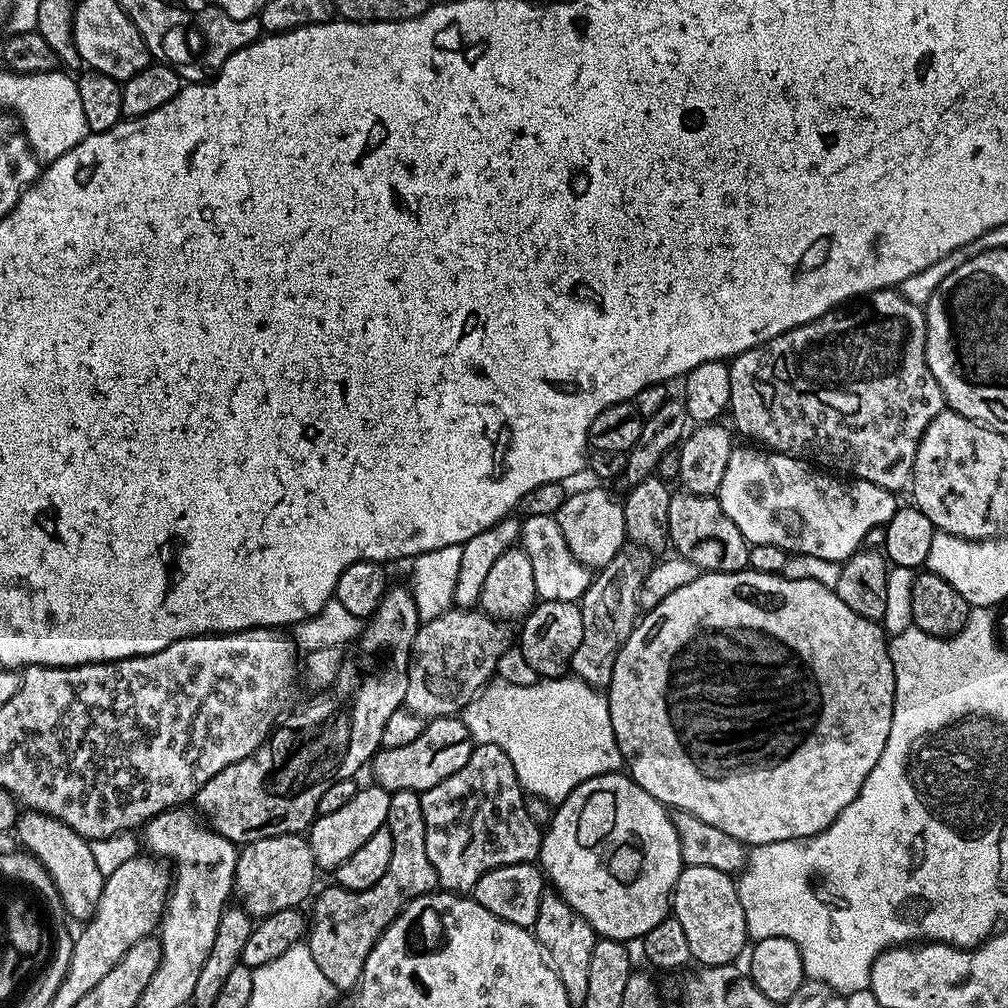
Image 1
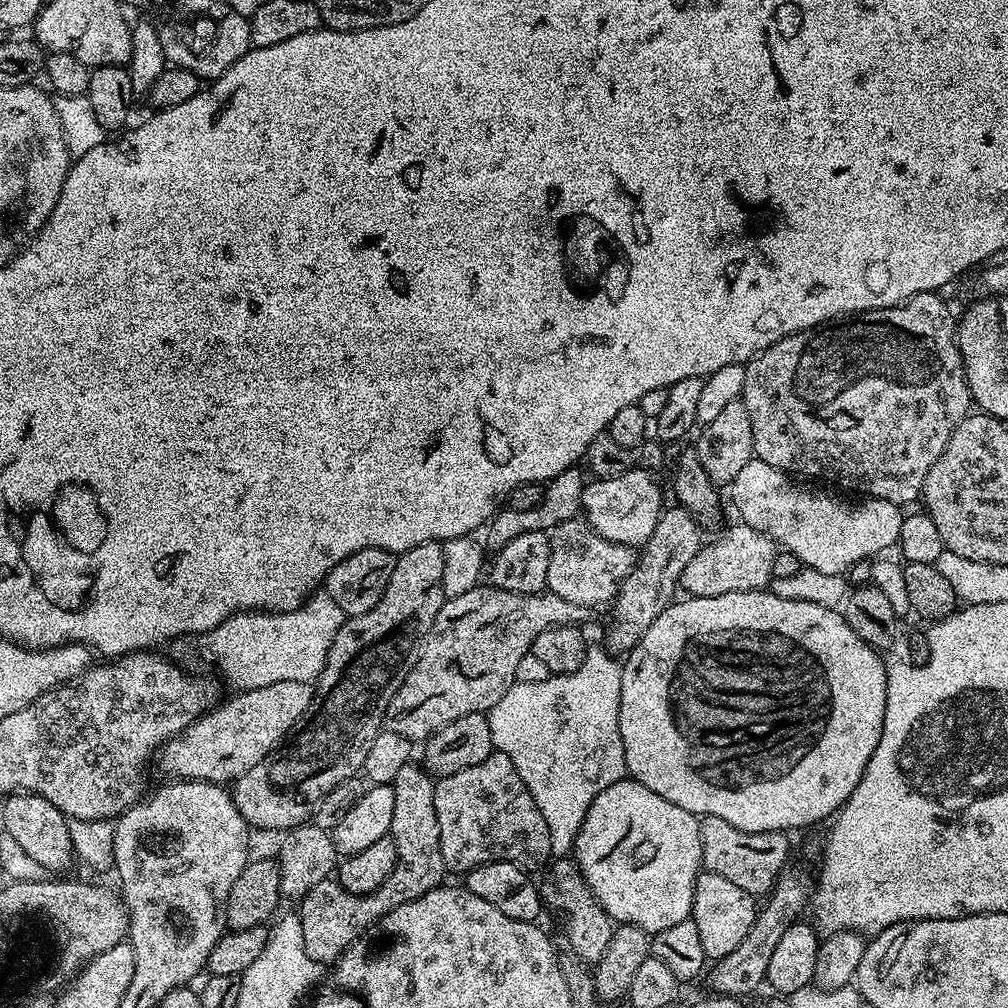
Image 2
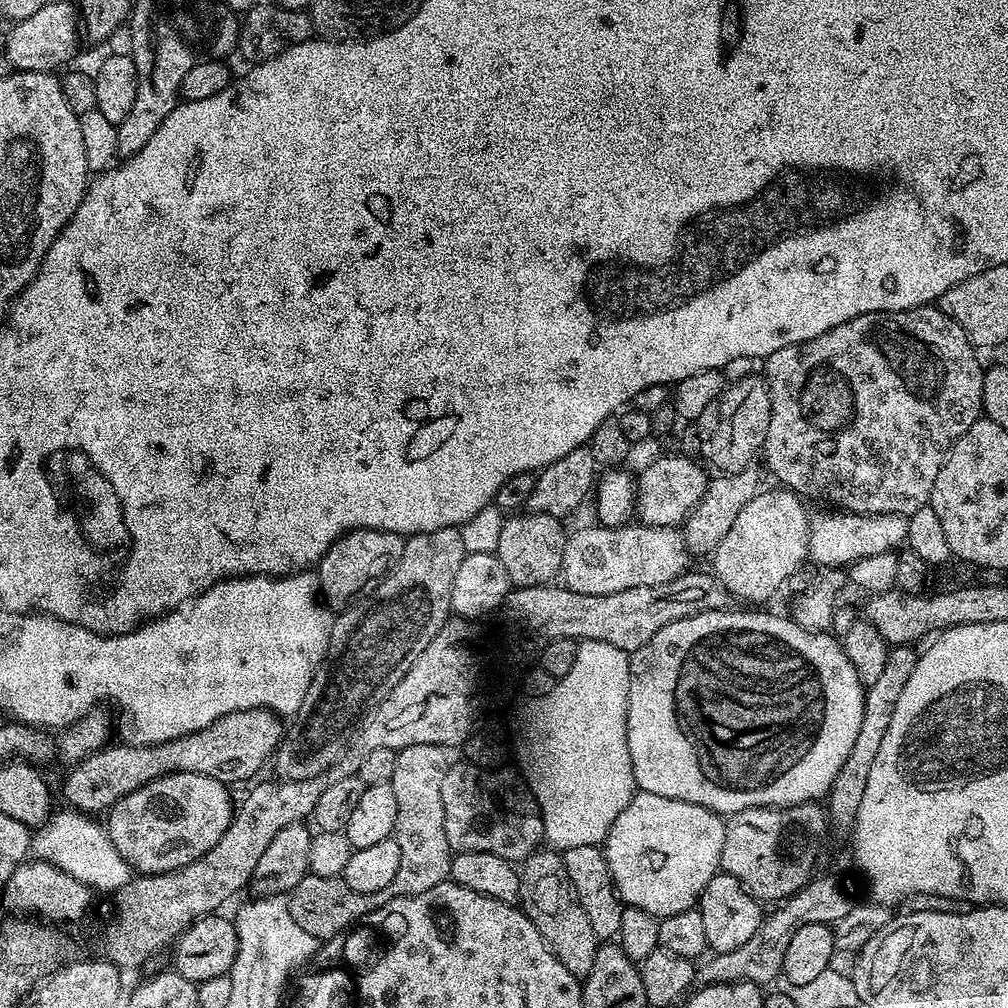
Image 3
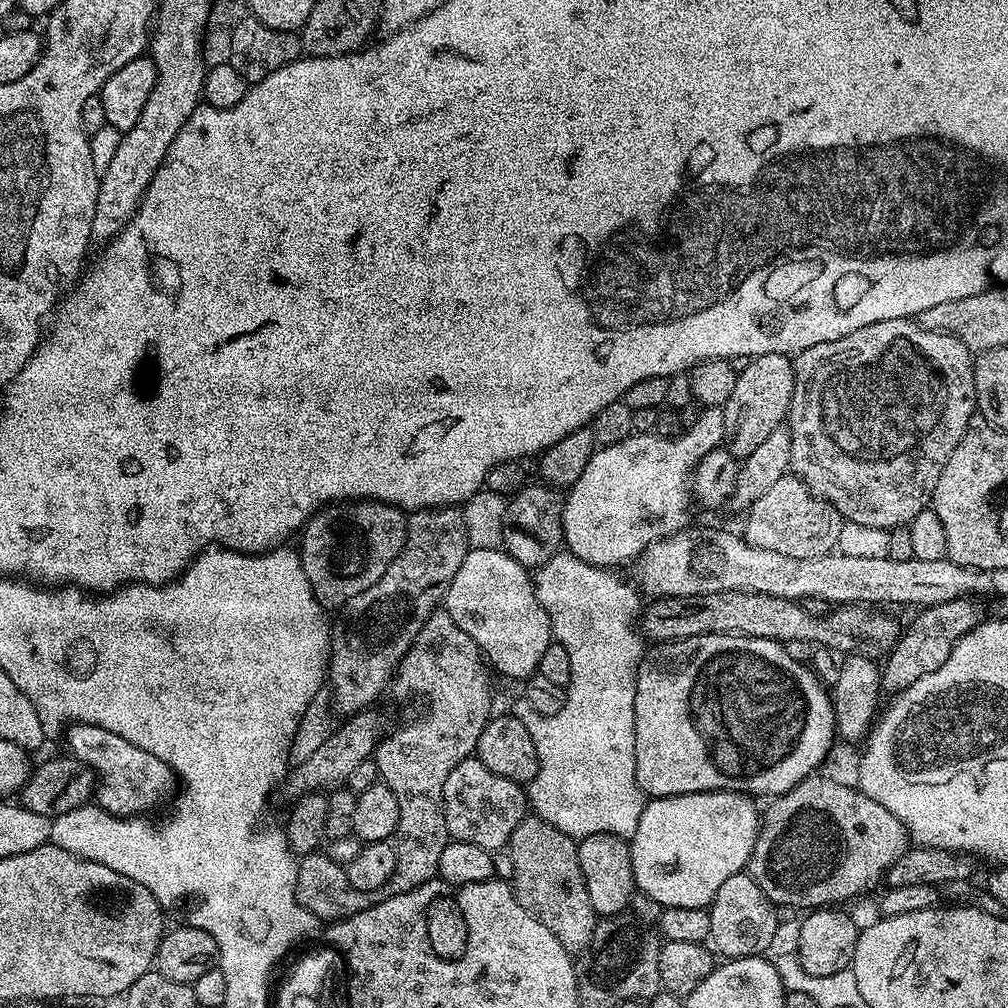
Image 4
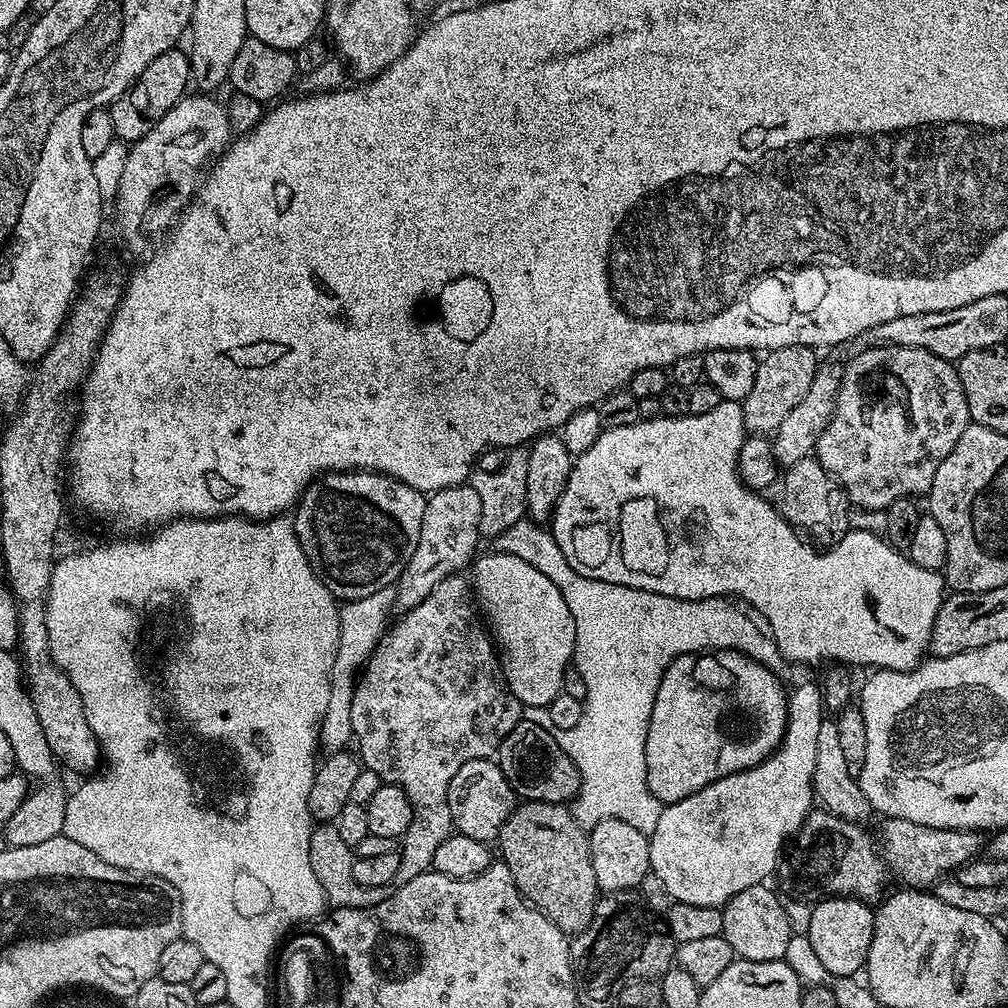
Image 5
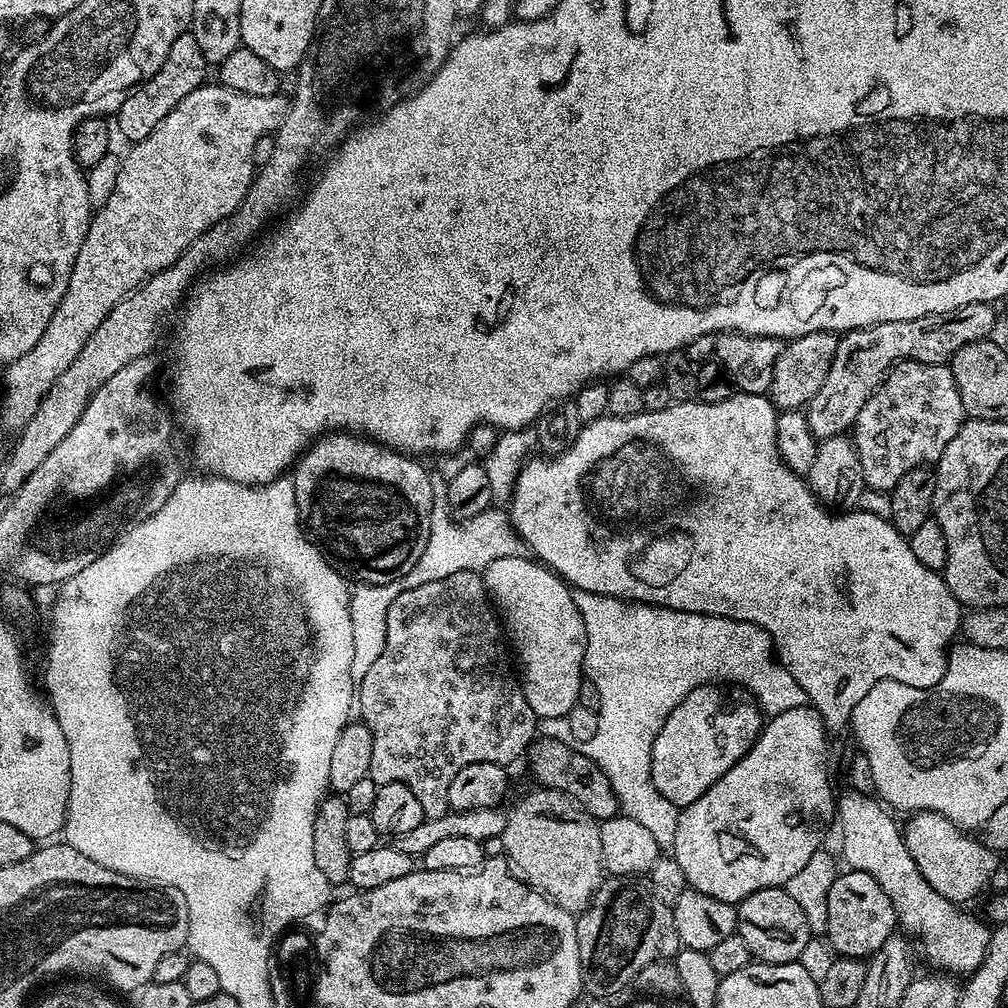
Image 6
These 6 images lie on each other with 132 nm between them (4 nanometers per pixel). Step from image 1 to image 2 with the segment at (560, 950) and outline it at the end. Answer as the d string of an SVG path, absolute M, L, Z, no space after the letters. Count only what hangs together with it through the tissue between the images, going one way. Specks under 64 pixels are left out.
M556 858L547 865L545 874L538 880L540 889L540 903L545 909L548 908L560 919L560 924L564 927L564 936L568 939L571 955L577 960L585 962L595 962L602 958L602 950L610 946L610 938L614 922L602 910L600 903L594 898L587 886L584 884L584 875L576 865L575 859Z

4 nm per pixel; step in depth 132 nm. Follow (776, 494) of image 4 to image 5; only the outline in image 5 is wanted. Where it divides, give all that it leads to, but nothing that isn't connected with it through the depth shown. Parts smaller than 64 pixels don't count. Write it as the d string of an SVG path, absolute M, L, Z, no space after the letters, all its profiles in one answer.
M815 455L804 456L798 462L794 462L793 464L787 465L785 472L788 472L788 473L786 473L785 476L783 473L783 476L782 476L782 484L784 480L784 493L782 493L780 496L780 504L778 503L779 511L782 513L782 515L784 515L784 517L788 519L789 524L791 524L793 528L797 530L802 530L803 535L807 537L809 541L815 542L817 545L820 545L820 546L831 546L838 543L838 541L840 541L841 538L843 538L843 536L850 531L848 526L848 514L850 511L850 501L849 501L848 495L846 495L846 493L844 492L844 487L841 486L840 483L836 481L834 477L831 476L831 474L828 473L828 471L824 467L822 467L820 463L818 463L818 461L816 461Z

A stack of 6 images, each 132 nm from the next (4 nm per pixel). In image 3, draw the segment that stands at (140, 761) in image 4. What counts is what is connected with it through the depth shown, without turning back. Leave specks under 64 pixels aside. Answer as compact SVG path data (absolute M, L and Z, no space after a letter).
M171 772L168 776L159 776L146 786L126 794L106 813L108 836L118 846L118 854L133 870L140 874L157 876L163 872L173 872L175 868L194 862L206 854L226 834L234 815L234 799L229 785L218 778L206 778L206 774L193 772Z

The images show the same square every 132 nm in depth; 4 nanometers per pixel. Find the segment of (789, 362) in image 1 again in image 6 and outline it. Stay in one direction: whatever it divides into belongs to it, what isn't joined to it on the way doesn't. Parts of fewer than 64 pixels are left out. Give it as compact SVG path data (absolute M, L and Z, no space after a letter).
M917 360L893 364L874 394L866 398L862 410L858 410L856 422L850 429L852 443L862 462L865 485L891 493L902 474L935 465L965 419L962 398L948 364L927 364Z

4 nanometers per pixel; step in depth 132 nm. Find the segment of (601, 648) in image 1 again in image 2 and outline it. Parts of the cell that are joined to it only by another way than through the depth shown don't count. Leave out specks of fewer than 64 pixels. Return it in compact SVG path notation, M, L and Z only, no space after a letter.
M665 507L660 513L658 526L654 526L654 532L642 545L635 568L620 583L620 589L611 601L612 621L608 624L606 648L613 654L631 652L632 647L642 638L642 634L650 630L654 618L658 618L658 614L662 614L662 610L666 610L669 604L673 603L682 570L686 570L690 558L694 558L694 554L698 554L698 550L702 547L699 528L701 525L697 517L687 512L684 507L673 507Z

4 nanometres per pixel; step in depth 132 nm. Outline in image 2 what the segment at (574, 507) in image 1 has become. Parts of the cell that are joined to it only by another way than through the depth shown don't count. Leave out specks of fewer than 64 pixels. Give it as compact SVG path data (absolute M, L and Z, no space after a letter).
M634 466L626 470L626 474L605 480L596 478L585 483L580 507L588 527L615 544L644 545L654 532L654 526L658 526L660 513L666 507L660 484L655 478L651 471Z

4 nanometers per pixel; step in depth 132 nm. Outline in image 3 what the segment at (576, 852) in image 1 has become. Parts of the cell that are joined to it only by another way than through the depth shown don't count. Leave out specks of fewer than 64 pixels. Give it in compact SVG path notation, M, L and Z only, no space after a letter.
M637 791L626 810L614 818L614 826L610 826L602 845L616 895L627 907L646 910L646 914L657 918L682 914L682 910L697 907L700 896L706 890L706 882L721 871L725 823L721 813L711 812L709 808L674 798L662 798L662 794Z

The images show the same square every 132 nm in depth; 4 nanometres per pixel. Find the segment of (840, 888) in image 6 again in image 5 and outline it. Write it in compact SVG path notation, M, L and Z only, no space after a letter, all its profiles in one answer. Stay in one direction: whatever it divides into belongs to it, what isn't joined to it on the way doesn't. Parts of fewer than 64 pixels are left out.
M829 896L827 900L812 904L810 930L806 935L810 938L810 946L814 946L818 959L822 961L822 966L826 966L829 977L855 977L856 971L859 968L861 971L867 965L875 925L875 911L865 901L856 900L853 896Z

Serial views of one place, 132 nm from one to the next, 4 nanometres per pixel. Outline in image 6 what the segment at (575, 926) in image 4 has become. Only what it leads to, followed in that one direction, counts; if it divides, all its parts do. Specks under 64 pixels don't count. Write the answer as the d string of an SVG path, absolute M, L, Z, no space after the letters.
M537 787L536 792L528 792L513 808L507 809L508 817L506 818L506 830L502 837L504 841L503 856L508 859L508 869L514 874L514 878L518 878L526 886L530 886L535 892L540 892L547 900L553 900L558 906L562 906L562 910L573 914L579 914L587 908L588 903L594 898L594 894L598 890L600 881L605 879L606 873L604 863L602 862L602 838L600 837L600 825L598 821L582 807L575 802L566 793L560 793L557 789L548 789Z

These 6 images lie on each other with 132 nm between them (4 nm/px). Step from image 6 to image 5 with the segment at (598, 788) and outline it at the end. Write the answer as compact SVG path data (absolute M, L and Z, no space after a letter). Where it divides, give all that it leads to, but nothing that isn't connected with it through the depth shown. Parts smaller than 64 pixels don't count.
M521 719L510 734L504 736L496 751L496 761L519 797L551 804L569 803L580 788L578 768L562 750L559 739L545 726Z

